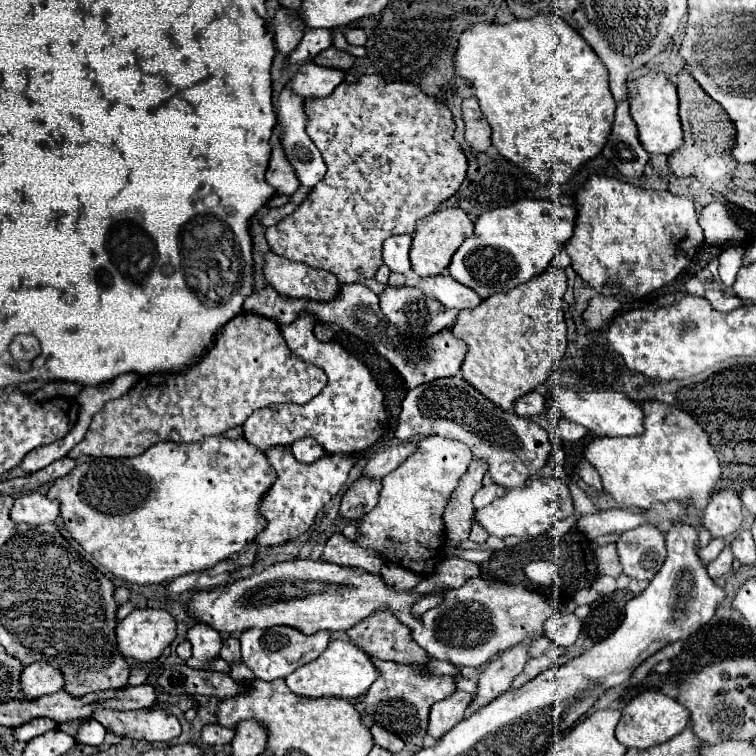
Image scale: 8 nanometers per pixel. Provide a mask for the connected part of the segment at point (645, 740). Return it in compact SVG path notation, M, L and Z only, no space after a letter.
M648 690L648 692L638 694L636 698L632 698L626 704L626 708L622 710L622 718L620 718L618 726L616 726L616 738L626 748L644 750L644 748L664 744L670 738L674 738L676 734L680 734L686 728L688 720L690 720L690 712L682 704L678 704L674 698L670 698L670 696L662 694L662 692Z

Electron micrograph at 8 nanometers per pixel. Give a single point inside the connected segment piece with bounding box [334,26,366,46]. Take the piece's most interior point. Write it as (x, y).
(353, 35)

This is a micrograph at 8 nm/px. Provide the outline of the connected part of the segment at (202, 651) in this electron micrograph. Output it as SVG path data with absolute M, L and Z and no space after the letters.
M196 622L186 632L186 640L192 644L192 658L186 662L190 668L204 668L204 664L218 656L218 650L222 646L222 638L216 630L208 628L206 624Z

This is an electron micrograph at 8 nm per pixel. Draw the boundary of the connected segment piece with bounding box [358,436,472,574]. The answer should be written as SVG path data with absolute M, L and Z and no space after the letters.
M428 436L418 442L418 450L408 456L396 470L392 470L388 476L382 478L382 490L380 500L374 506L372 512L360 518L360 534L362 534L362 546L372 548L380 554L386 554L386 558L394 564L400 564L404 568L410 568L416 574L432 574L436 566L444 560L444 522L442 514L446 508L446 502L454 488L458 486L460 476L466 472L468 464L472 462L472 452L468 446L464 446L458 440L448 440L442 436Z

